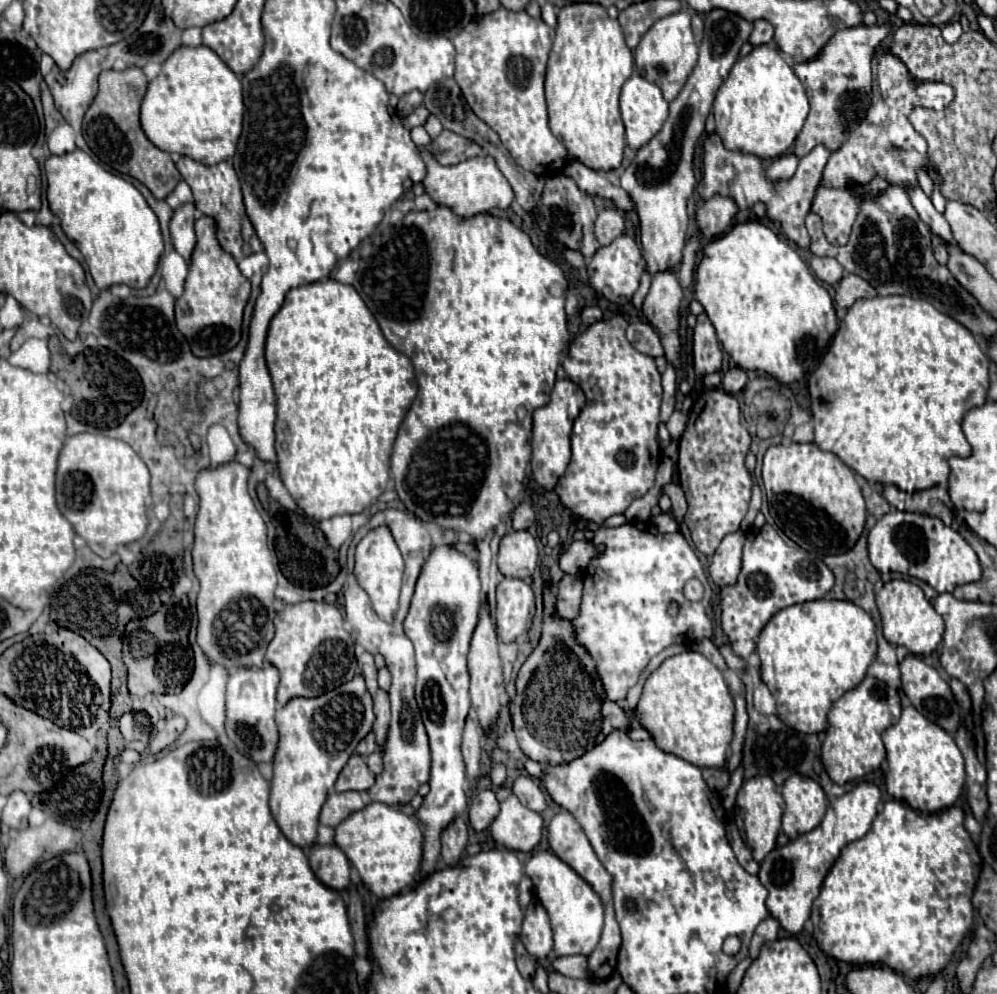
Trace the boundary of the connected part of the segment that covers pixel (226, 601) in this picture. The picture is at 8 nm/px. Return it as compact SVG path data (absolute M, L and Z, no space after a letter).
M227 462L227 464L219 466L219 468L215 468L215 470L213 468L201 470L199 476L197 476L197 482L195 482L197 494L201 498L199 514L197 514L197 522L195 522L195 546L193 546L193 570L195 570L195 576L199 578L199 584L201 584L201 590L199 590L199 596L197 596L197 616L199 616L197 644L203 650L205 658L209 660L209 664L221 664L229 672L239 670L241 666L263 666L265 648L273 640L273 618L275 618L275 608L273 608L275 596L273 596L273 592L277 588L277 576L275 576L275 568L273 568L273 562L271 562L271 556L269 556L269 548L267 548L265 522L263 522L261 514L257 512L253 500L251 500L251 496L247 492L247 476L249 476L249 468L245 468L245 466L237 464L237 462Z

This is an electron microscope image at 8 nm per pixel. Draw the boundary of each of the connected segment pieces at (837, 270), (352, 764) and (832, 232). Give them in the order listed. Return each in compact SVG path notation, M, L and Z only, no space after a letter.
M813 256L809 266L815 272L815 276L819 280L827 282L827 284L837 284L843 278L843 274L845 274L843 266L835 258L819 258L819 256Z
M353 754L347 762L347 766L341 770L337 782L335 782L335 790L337 792L347 792L347 790L369 790L373 786L375 778L369 772L365 760L359 754Z
M873 176L867 184L847 186L841 190L819 186L811 212L821 216L827 240L835 246L843 246L849 240L857 214L861 212L861 202L867 198L877 198L887 188L889 182L881 176Z

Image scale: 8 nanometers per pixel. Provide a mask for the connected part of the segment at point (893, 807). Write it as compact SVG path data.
M891 800L891 802L885 802L883 810L877 814L877 818L873 820L873 826L871 830L855 840L855 842L849 842L837 862L833 864L833 868L829 870L823 886L821 886L821 894L817 896L817 900L813 902L813 912L811 912L811 922L815 926L815 940L819 944L819 948L835 958L835 960L841 960L841 962L847 962L847 964L855 964L855 966L863 966L863 964L885 964L885 966L891 966L895 972L899 974L905 974L909 978L921 978L921 976L933 976L937 972L941 972L949 960L949 956L953 954L953 950L959 946L961 938L965 936L965 932L969 930L971 922L973 922L973 906L971 906L971 896L973 896L973 888L975 888L975 882L979 878L979 870L981 870L981 860L979 860L979 852L975 848L975 844L971 842L969 834L965 832L963 828L963 818L965 818L965 812L959 808L959 806L953 806L953 808L947 808L947 810L941 810L941 812L935 812L935 814L919 814L915 812L913 808L909 808L905 802L897 802L897 800Z

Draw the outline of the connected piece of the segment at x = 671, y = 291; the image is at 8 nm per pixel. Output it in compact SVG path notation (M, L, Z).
M663 270L653 274L653 282L649 294L643 302L643 314L647 316L649 324L657 328L665 346L665 358L679 366L679 304L683 292L677 282L673 270Z

